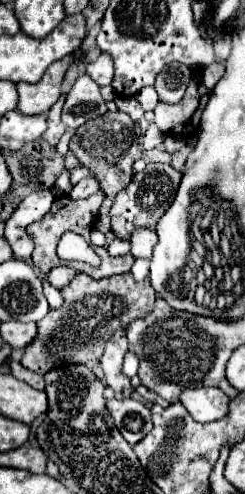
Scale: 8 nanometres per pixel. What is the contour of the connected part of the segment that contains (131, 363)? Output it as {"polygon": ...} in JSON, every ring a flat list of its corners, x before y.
{"polygon":[[128,351,125,355,122,371,125,375,132,378,137,375,139,366,139,358,132,351]]}

